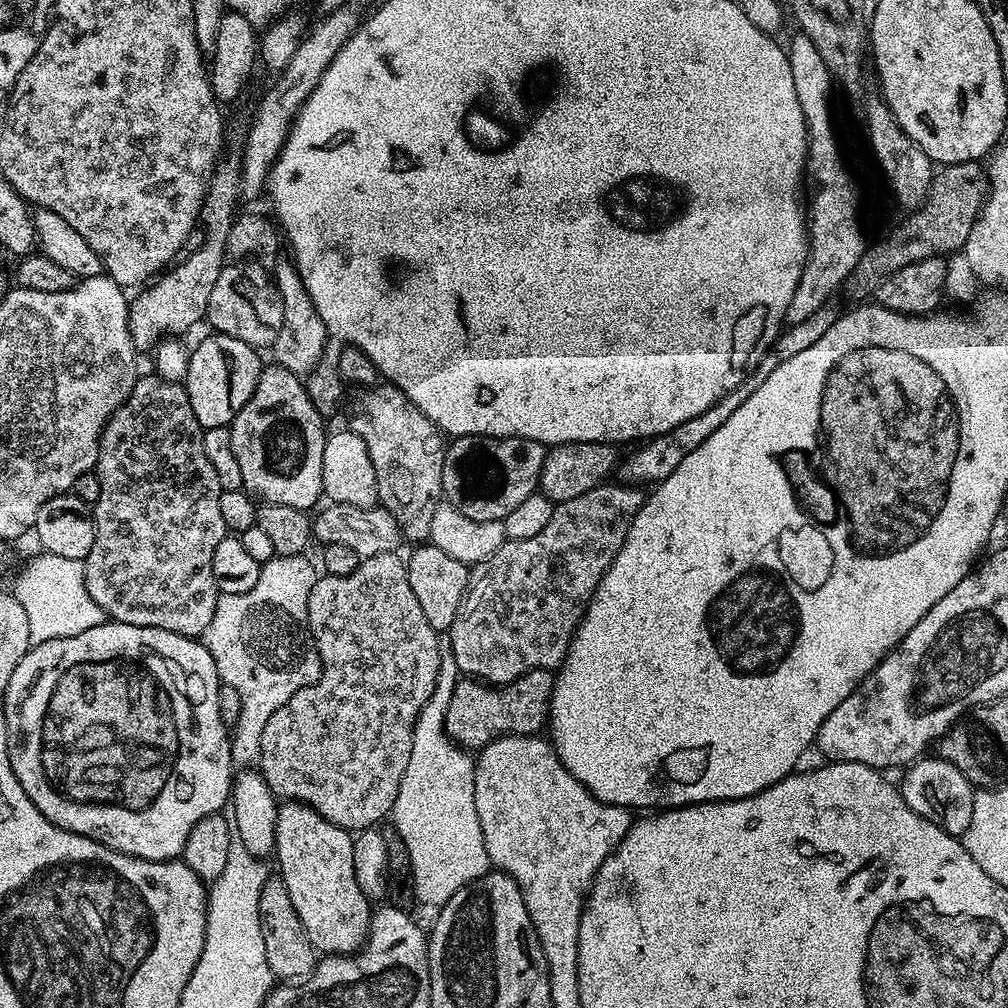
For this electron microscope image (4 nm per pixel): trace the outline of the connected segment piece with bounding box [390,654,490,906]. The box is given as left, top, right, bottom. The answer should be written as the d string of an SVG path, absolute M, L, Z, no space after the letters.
M441 655L438 682L434 686L434 694L416 719L410 766L406 766L402 786L398 786L398 798L394 798L390 813L390 823L398 830L398 834L402 834L402 842L406 842L406 850L412 863L410 884L416 887L416 896L422 903L436 904L435 906L443 906L455 892L462 890L462 886L477 880L490 868L478 818L478 806L474 806L476 761L461 745L453 742L444 730L450 698L454 694L456 681L461 679L461 676L460 667L454 662L452 655Z

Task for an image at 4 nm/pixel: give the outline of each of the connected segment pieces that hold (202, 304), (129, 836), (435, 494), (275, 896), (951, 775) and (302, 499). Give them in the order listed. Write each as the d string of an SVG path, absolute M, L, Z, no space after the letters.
M217 171L209 180L198 221L199 227L208 231L204 236L204 245L180 265L177 263L165 271L129 303L128 330L132 345L137 351L149 351L165 334L182 336L182 333L205 319L210 292L226 263L228 232L232 229L232 221L238 212L236 202L241 198L242 185L235 175L227 176L226 173Z
M105 622L90 630L82 630L82 634L32 644L22 662L18 662L14 675L10 677L10 686L2 694L2 707L6 710L8 727L8 753L14 774L22 790L26 790L30 802L38 806L40 813L51 824L105 844L107 848L127 856L137 856L143 860L177 859L184 851L186 838L190 838L190 830L194 830L202 818L217 815L223 809L220 807L223 804L225 807L232 795L234 765L230 728L222 722L222 714L218 714L218 690L221 683L208 647L199 639L185 638L170 630Z
M391 382L355 394L350 406L360 406L364 412L360 412L358 418L350 418L350 428L358 434L358 438L362 438L362 442L366 442L370 462L374 462L379 507L388 511L394 522L398 522L401 537L405 541L427 541L432 535L436 505L441 503L443 495L445 433Z
M270 878L265 882L258 910L262 946L266 946L266 962L273 977L280 982L299 982L312 975L318 963L318 953L302 926L302 918L298 918L298 910L294 910L294 902L290 902L290 890L286 890L283 880Z
M928 754L907 765L904 781L899 781L898 787L906 806L914 810L922 818L934 822L942 830L954 837L963 837L970 826L970 814L974 814L974 786L950 762L941 760L939 755Z
M279 366L271 367L265 367L261 371L254 394L230 425L234 458L238 458L238 466L242 466L243 491L269 504L312 510L321 503L319 500L322 500L324 491L322 450L326 439L325 421L308 397L301 377Z

